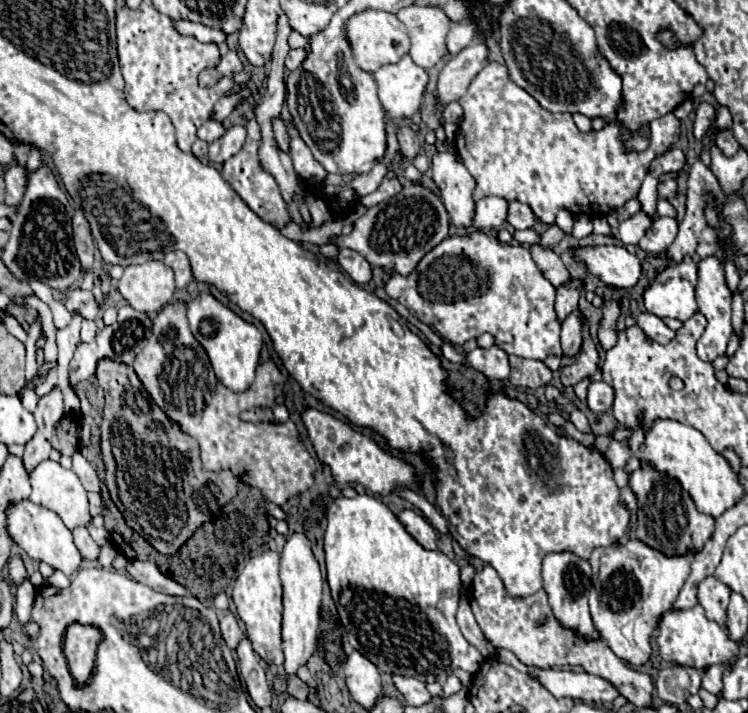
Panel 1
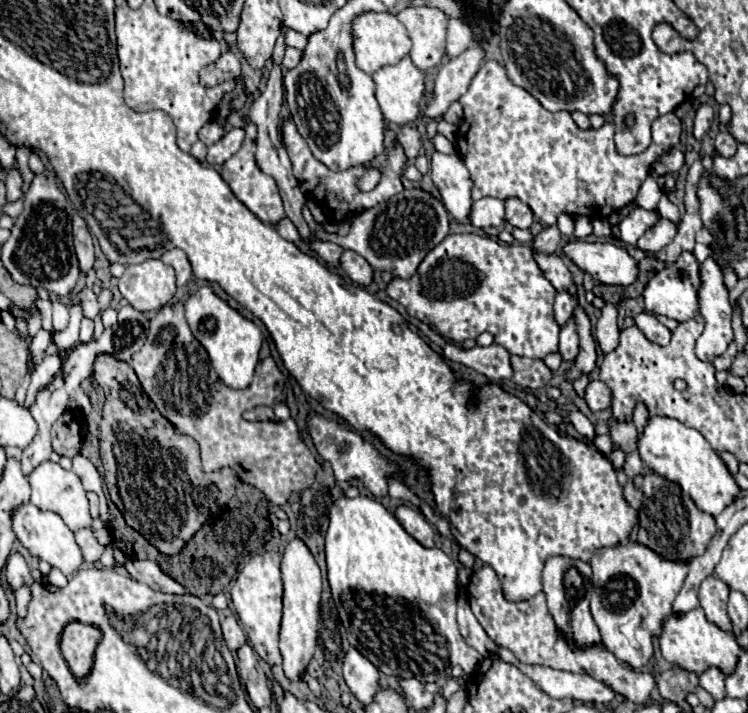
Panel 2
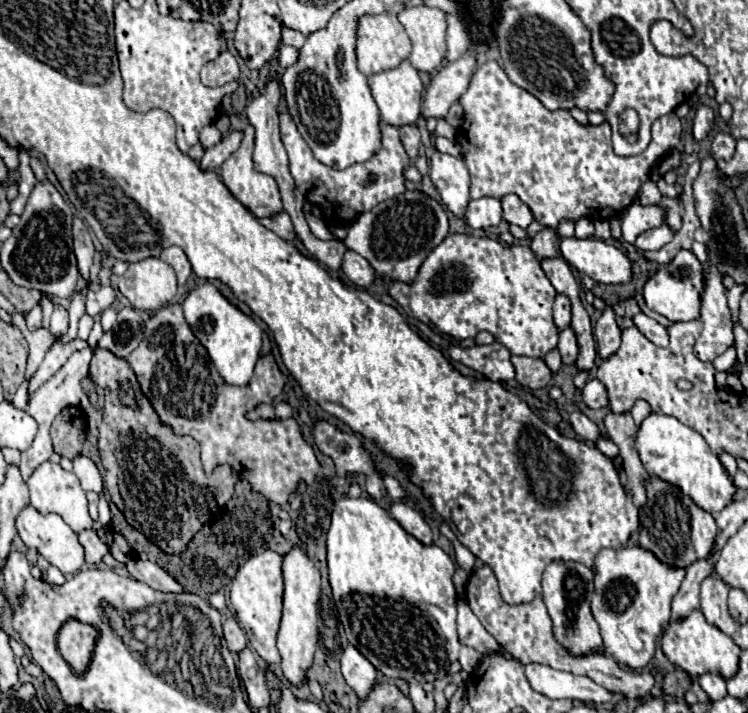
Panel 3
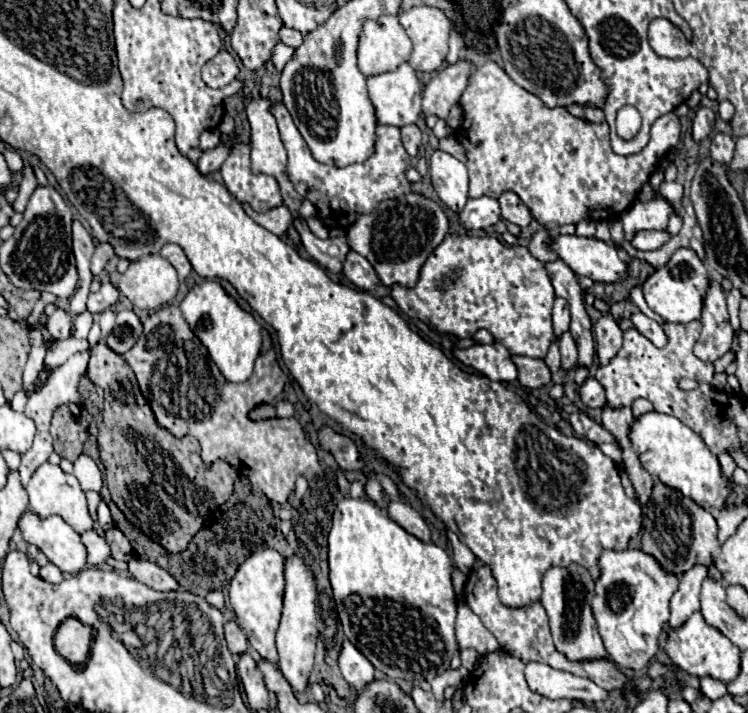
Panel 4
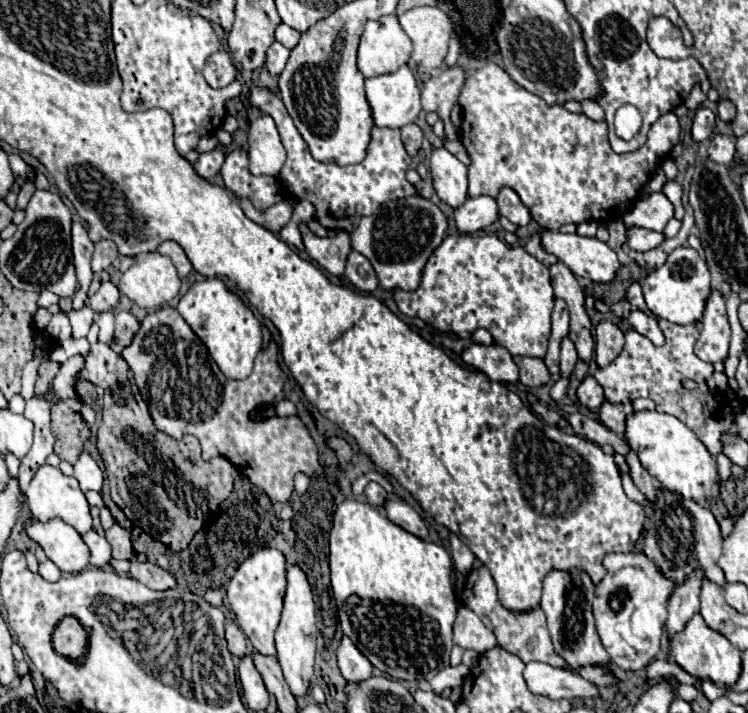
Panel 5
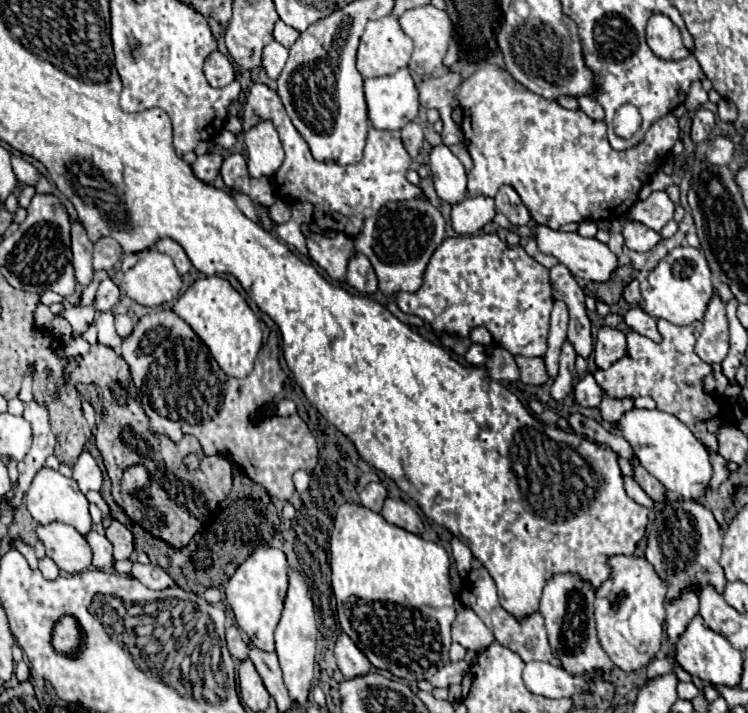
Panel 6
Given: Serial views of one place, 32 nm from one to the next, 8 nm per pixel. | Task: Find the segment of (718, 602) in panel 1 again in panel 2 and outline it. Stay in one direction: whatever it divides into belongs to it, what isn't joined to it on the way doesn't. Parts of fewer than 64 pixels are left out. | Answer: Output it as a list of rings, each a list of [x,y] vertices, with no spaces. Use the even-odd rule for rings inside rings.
[[[708,576],[708,580],[704,580],[700,586],[698,598],[700,598],[700,606],[706,614],[706,618],[712,624],[716,624],[718,628],[722,628],[724,632],[732,634],[732,622],[726,612],[728,592],[730,592],[730,588],[722,580],[718,580],[716,576]]]

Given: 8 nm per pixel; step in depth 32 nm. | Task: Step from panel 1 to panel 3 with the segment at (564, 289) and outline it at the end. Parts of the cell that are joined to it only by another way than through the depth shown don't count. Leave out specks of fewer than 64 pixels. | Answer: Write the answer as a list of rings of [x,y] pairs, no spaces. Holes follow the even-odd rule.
[[[556,296],[554,300],[554,324],[558,328],[558,332],[562,332],[564,328],[570,326],[570,304],[566,296]]]

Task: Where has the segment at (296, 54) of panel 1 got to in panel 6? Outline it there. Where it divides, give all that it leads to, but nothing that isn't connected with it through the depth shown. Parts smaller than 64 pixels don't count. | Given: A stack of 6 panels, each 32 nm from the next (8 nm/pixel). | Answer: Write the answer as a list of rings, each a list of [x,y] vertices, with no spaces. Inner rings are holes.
[[[278,42],[266,44],[262,50],[262,70],[266,72],[266,76],[276,80],[286,64],[286,58],[288,58],[288,50],[282,44]]]

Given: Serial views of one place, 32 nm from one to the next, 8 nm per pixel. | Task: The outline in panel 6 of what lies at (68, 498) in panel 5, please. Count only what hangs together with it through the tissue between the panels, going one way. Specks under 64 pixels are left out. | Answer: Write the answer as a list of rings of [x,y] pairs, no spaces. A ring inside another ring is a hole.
[[[42,468],[36,478],[32,480],[30,490],[26,492],[26,506],[28,512],[32,514],[32,518],[38,524],[50,524],[50,522],[62,522],[68,526],[74,526],[80,534],[88,534],[90,526],[92,526],[92,518],[88,512],[88,500],[86,496],[80,492],[76,480],[62,476],[60,472],[52,470],[52,468]]]

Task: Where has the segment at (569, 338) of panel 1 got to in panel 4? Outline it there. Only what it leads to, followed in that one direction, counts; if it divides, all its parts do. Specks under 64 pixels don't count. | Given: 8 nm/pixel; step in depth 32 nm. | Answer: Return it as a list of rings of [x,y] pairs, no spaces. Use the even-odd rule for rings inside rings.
[[[566,332],[560,338],[560,354],[562,354],[562,368],[570,370],[578,364],[578,350],[576,350],[576,342],[572,340],[570,332]]]

